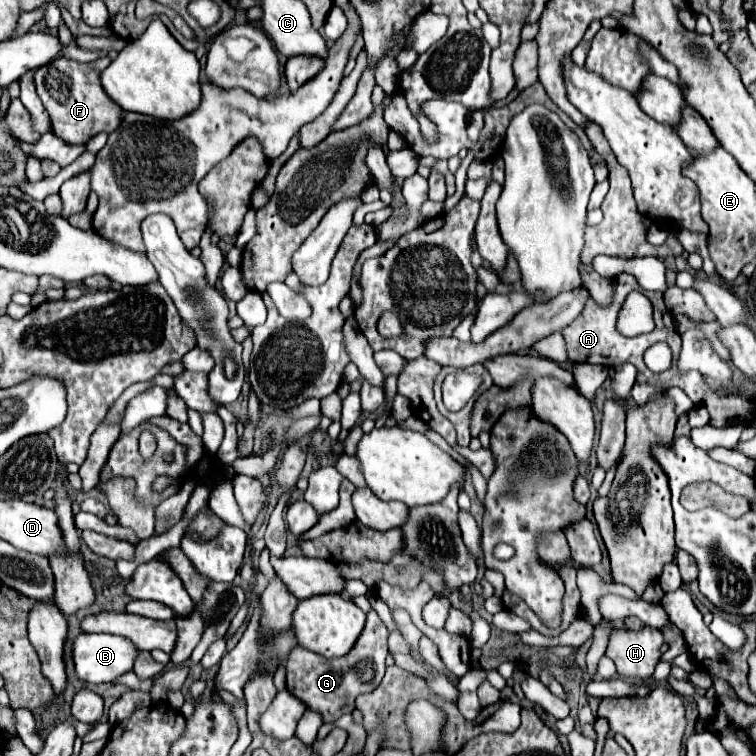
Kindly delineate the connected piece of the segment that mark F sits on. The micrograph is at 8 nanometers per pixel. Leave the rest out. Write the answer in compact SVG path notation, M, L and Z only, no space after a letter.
M57 58L49 66L41 66L35 72L37 94L49 112L51 130L67 144L87 144L99 132L113 132L121 124L123 110L117 106L103 90L99 82L99 72L109 64L109 58L99 58L87 64L69 58Z

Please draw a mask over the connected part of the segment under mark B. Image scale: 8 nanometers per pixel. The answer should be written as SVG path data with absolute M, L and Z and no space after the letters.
M79 634L73 640L73 664L79 680L87 684L103 684L113 682L113 678L121 676L125 670L133 668L133 660L137 656L137 648L123 636L113 634Z

